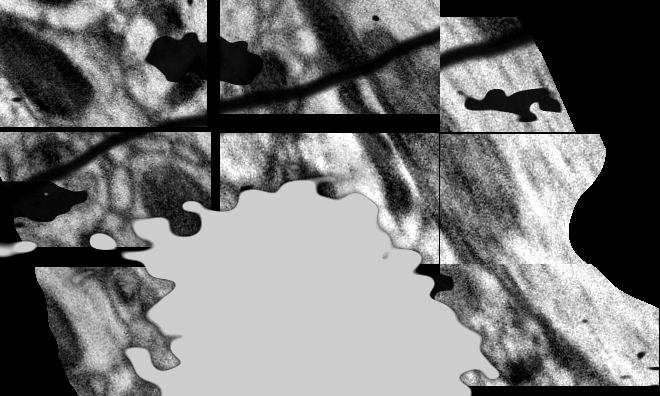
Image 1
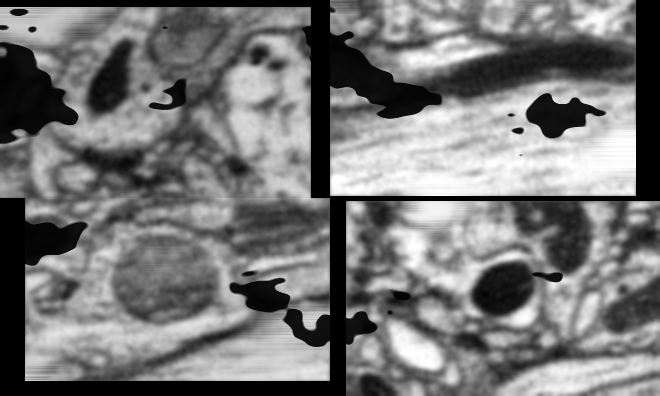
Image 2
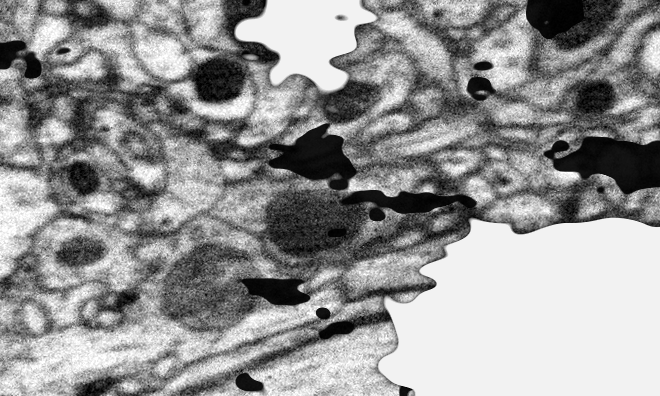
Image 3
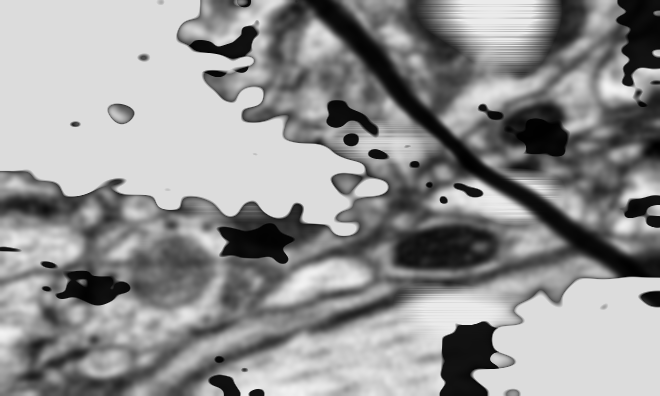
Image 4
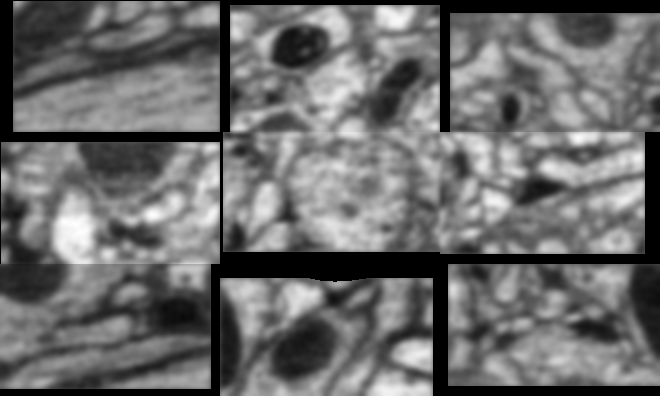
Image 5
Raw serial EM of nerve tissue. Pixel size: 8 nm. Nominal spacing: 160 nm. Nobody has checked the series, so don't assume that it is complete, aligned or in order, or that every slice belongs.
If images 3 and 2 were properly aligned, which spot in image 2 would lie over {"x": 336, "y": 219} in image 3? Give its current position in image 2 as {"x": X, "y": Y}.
{"x": 292, "y": 214}

